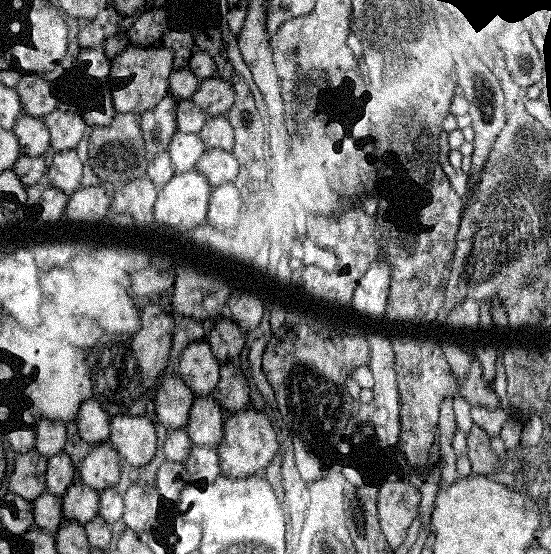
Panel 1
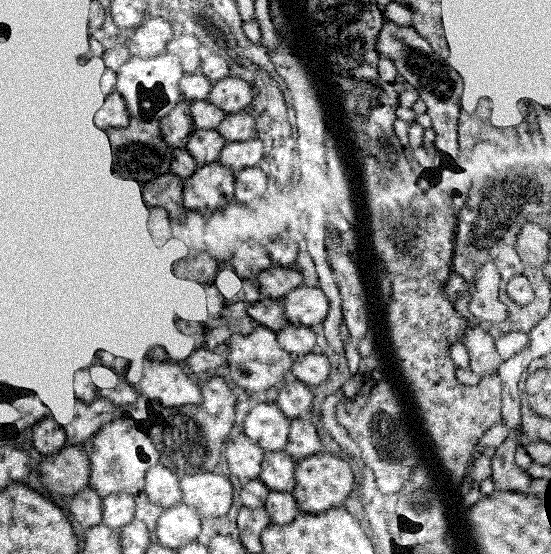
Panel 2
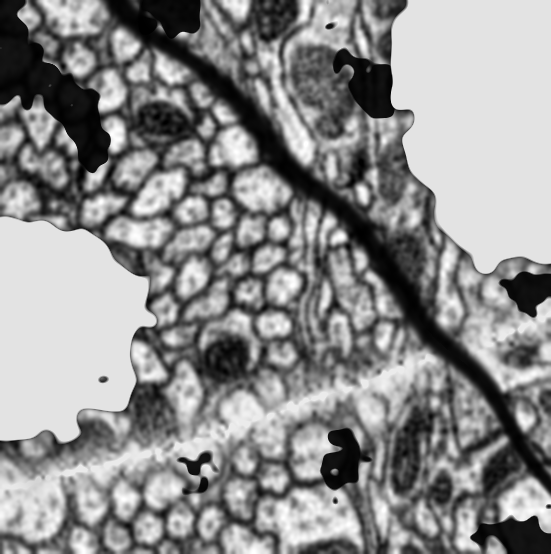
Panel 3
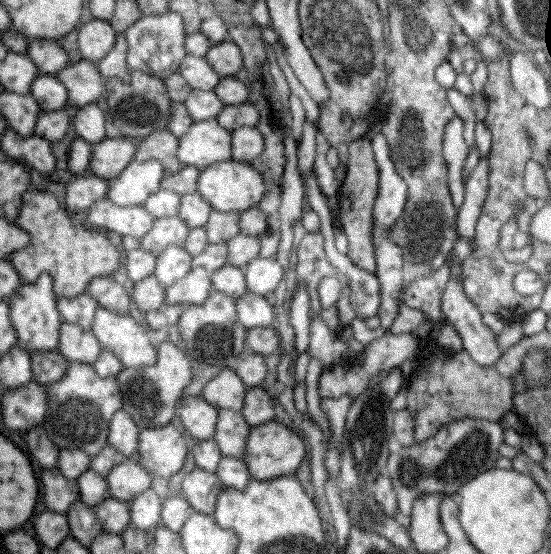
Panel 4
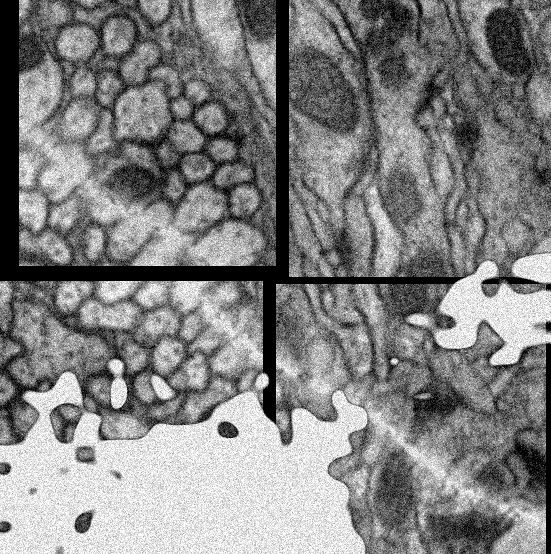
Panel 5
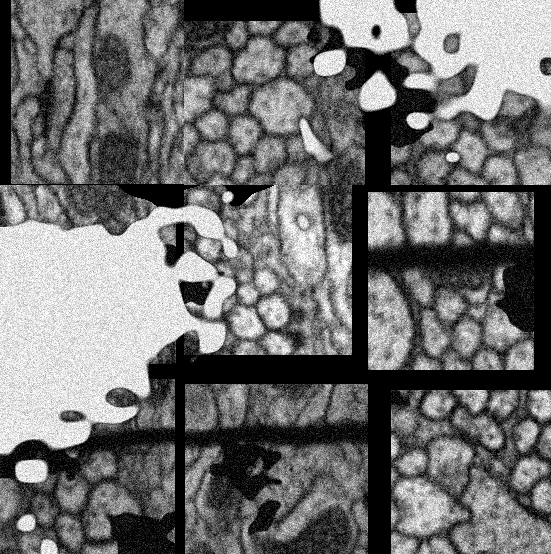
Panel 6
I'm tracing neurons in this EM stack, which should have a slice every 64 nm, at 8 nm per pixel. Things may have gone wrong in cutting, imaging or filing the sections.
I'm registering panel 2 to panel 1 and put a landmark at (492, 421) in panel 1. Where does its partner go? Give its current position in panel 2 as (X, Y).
(519, 439)

